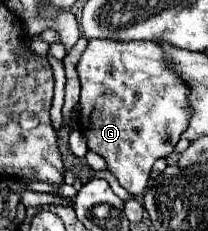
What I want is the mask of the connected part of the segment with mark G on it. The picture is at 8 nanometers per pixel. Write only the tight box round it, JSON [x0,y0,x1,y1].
[77,39,191,199]

